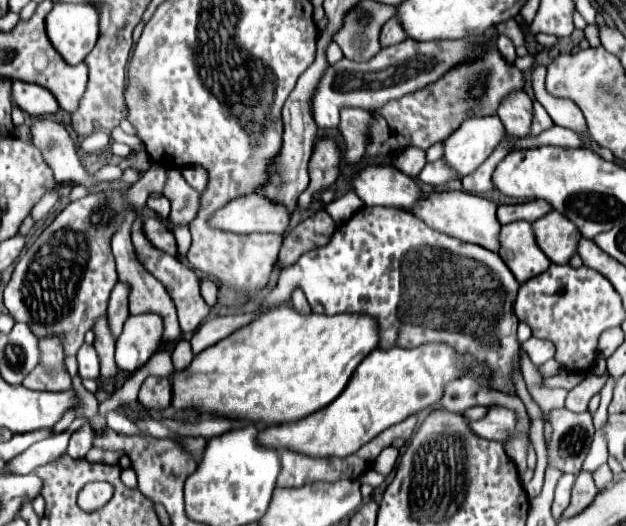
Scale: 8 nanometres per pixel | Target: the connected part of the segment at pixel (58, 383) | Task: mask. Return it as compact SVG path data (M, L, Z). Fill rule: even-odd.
M42 340L40 342L40 362L38 366L24 378L22 386L30 390L68 390L72 380L64 366L64 354L60 348L60 340Z

